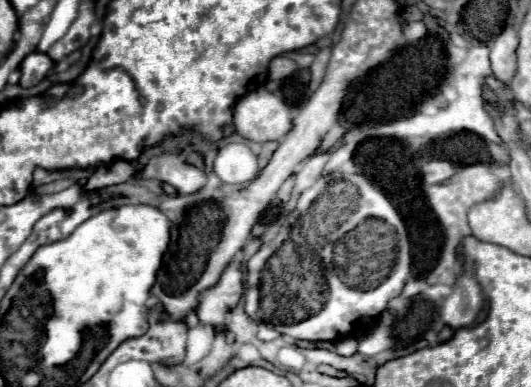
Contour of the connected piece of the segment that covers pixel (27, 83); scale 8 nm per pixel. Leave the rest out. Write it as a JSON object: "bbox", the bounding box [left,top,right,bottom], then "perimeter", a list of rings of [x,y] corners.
{"bbox":[20,52,54,88],"perimeter":[[[32,52],[28,54],[22,64],[20,64],[20,70],[22,70],[22,78],[20,78],[20,84],[24,88],[30,88],[34,84],[38,84],[48,72],[50,68],[54,66],[52,58],[48,54],[42,54],[42,52]]]}

